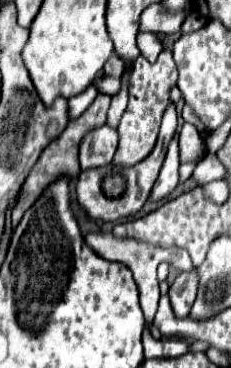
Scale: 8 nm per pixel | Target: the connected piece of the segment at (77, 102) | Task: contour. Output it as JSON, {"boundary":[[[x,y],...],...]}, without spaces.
{"boundary":[[[91,84],[81,96],[69,98],[69,118],[71,118],[71,120],[79,118],[79,116],[91,106],[91,102],[95,100],[95,96],[97,96],[97,90],[95,90],[95,86]]]}

